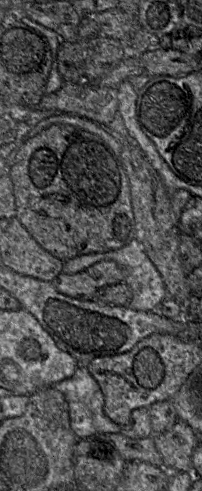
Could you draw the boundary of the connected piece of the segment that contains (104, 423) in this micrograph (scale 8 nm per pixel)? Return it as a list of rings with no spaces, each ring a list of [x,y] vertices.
[[[86,367],[53,386],[60,391],[69,407],[70,427],[78,439],[99,434],[121,433],[122,427],[104,413],[104,397],[100,386]]]

